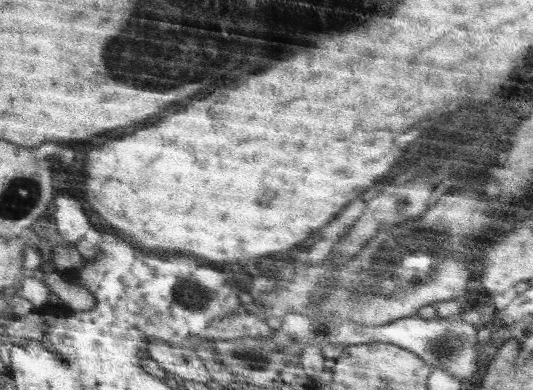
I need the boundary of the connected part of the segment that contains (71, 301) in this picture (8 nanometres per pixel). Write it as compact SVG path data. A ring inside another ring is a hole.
M50 273L43 276L42 280L51 292L59 296L67 309L77 312L90 310L96 303L96 298L87 288L78 284L70 284L62 279L60 273Z

